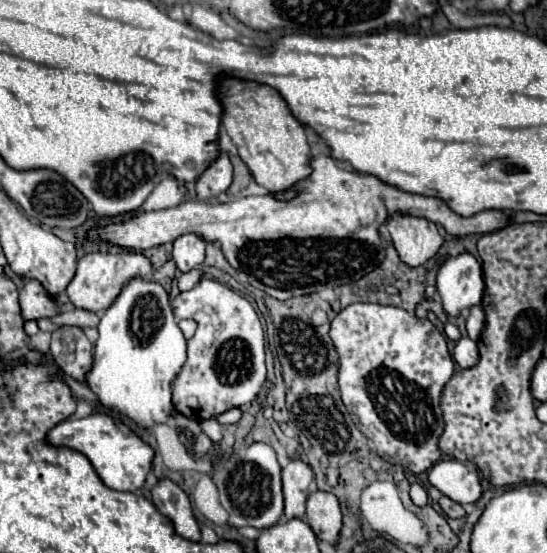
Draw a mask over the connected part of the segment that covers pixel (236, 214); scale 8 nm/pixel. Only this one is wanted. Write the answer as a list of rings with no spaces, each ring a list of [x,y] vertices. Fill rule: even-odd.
[[[320,154],[312,158],[312,176],[298,186],[298,196],[288,202],[280,202],[272,198],[270,194],[266,196],[242,196],[232,202],[184,202],[174,208],[164,208],[164,210],[154,210],[154,212],[140,212],[136,216],[130,216],[128,220],[122,222],[110,222],[106,226],[96,226],[86,232],[86,240],[90,242],[106,242],[110,246],[120,246],[136,252],[144,252],[156,246],[172,244],[176,238],[182,234],[198,234],[204,242],[218,242],[224,258],[234,270],[242,270],[248,276],[248,282],[270,294],[276,300],[288,300],[294,296],[304,296],[304,294],[314,294],[322,290],[332,290],[344,284],[358,282],[364,278],[368,272],[378,268],[382,260],[386,258],[384,254],[384,244],[380,240],[380,226],[386,224],[386,218],[390,214],[410,214],[416,218],[426,218],[434,224],[440,224],[450,236],[468,236],[468,234],[488,234],[494,230],[500,230],[508,224],[508,218],[504,212],[498,210],[484,210],[478,212],[476,216],[462,218],[456,212],[452,212],[446,202],[440,198],[430,198],[430,196],[418,196],[410,192],[402,192],[394,186],[388,186],[380,182],[374,176],[362,176],[356,172],[348,172],[336,166],[336,162],[328,154]]]

